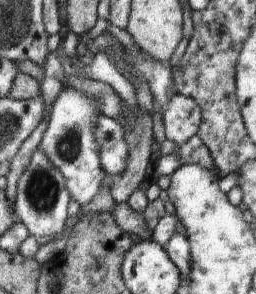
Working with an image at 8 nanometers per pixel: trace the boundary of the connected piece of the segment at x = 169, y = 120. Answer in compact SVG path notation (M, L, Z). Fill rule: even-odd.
M174 93L163 111L165 136L175 142L176 146L179 147L197 134L201 108L193 98Z

